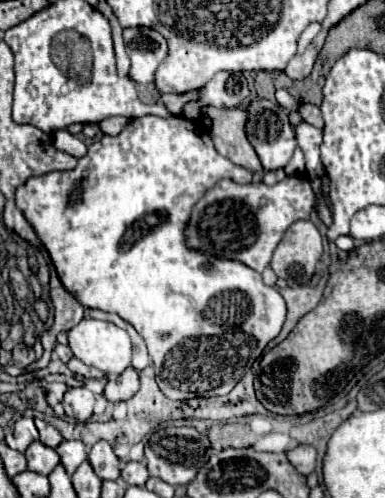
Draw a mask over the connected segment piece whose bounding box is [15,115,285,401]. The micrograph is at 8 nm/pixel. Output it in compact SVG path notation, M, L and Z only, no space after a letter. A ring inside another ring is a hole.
M147 115L147 117L141 117L141 119L131 119L129 125L117 137L103 135L101 139L97 139L89 147L87 155L77 161L75 169L71 169L71 171L51 171L51 173L41 175L41 177L27 179L27 183L23 183L17 189L17 195L15 195L17 207L21 209L25 219L35 229L39 241L49 251L49 257L51 257L51 261L53 261L53 265L57 269L57 275L59 275L61 283L65 285L65 289L69 293L73 293L75 299L83 307L93 307L93 309L117 313L137 329L137 333L147 343L149 357L151 357L153 367L155 367L157 385L169 399L185 401L185 399L195 399L195 397L227 395L239 383L239 379L245 375L245 371L251 369L251 365L263 353L267 343L279 335L279 331L283 327L283 321L285 321L285 301L283 301L281 293L277 291L277 287L267 287L261 281L261 273L245 267L245 263L237 263L237 261L231 261L231 259L217 259L213 255L205 255L203 251L193 251L185 243L185 227L187 227L193 205L205 195L207 189L211 189L221 179L233 179L235 183L251 183L253 173L249 169L245 169L245 167L237 167L233 161L229 161L221 153L217 153L207 129L203 129L199 123L195 123L191 119L185 119L185 117L163 119L163 117ZM79 177L85 179L83 185L81 185L81 195L75 201L75 205L69 205L69 193L73 189L73 181L79 179Z

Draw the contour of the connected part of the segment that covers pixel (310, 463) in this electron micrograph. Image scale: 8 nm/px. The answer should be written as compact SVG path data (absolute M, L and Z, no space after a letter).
M297 445L295 449L287 451L287 459L301 475L309 475L315 471L315 455L317 451L311 445Z

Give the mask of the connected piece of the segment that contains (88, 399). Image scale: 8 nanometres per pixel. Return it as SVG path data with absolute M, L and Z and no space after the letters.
M71 387L63 397L65 413L77 421L87 421L93 415L95 395L87 387Z

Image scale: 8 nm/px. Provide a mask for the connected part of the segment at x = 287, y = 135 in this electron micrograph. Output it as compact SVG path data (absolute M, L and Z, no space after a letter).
M255 99L247 111L247 137L255 147L265 171L285 167L297 147L295 131L285 109L277 103Z

